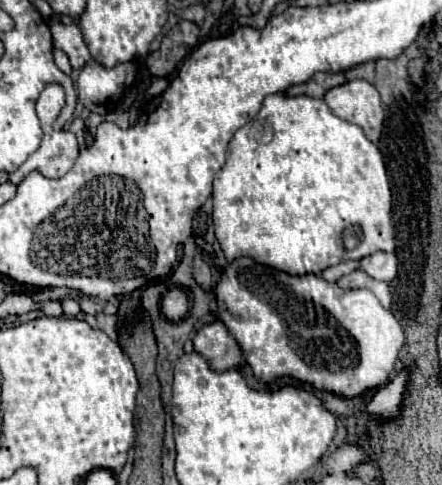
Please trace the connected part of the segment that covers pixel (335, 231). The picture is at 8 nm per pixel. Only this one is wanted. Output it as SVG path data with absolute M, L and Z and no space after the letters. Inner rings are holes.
M272 94L262 104L258 116L254 122L242 126L234 138L228 144L228 158L222 170L214 178L214 192L212 192L212 222L214 222L214 234L224 250L224 256L228 262L232 262L238 256L250 256L256 262L262 262L270 268L288 272L288 274L320 274L322 270L340 264L342 260L360 260L366 258L378 250L392 252L396 248L394 242L394 226L392 226L392 192L390 182L384 166L384 158L374 142L370 142L364 134L364 130L352 122L346 122L332 114L328 104L324 100L316 100L310 96L286 96L286 94ZM262 124L268 124L274 132L262 132Z

